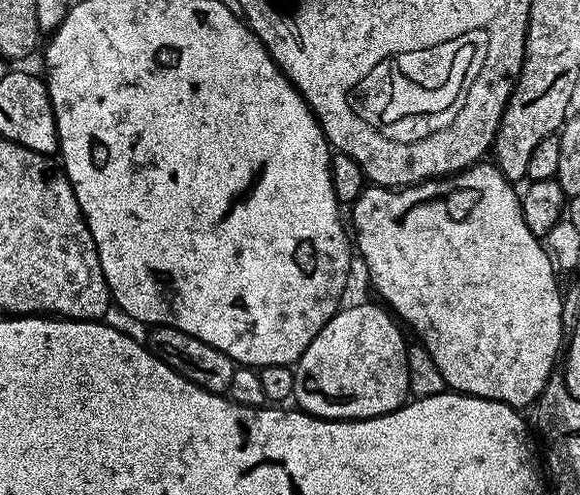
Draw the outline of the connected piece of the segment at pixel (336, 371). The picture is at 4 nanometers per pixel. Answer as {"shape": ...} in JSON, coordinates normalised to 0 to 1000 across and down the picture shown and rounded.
{"shape":[[[659,614],[653,616],[586,622],[517,717],[507,739],[505,810],[522,832],[536,834],[541,842],[567,842],[572,851],[626,851],[631,842],[655,842],[690,826],[703,808],[709,790],[702,739],[703,691],[695,689],[697,667],[690,651]]]}

